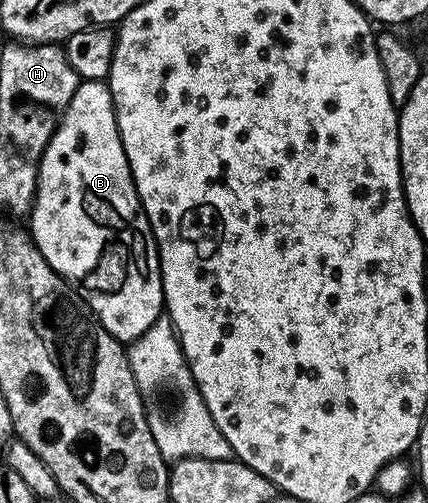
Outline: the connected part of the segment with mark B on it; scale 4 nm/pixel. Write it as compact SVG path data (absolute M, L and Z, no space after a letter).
M83 81L80 83L73 95L73 99L67 105L67 110L60 117L59 126L56 127L54 135L49 139L49 143L39 160L35 204L31 206L29 220L31 220L29 236L41 251L43 258L49 263L49 267L53 267L53 271L57 271L57 275L61 275L69 282L71 288L75 290L75 294L95 312L95 318L105 327L105 331L109 331L109 335L113 335L118 341L130 343L151 330L153 323L159 320L165 309L163 303L163 276L159 270L159 248L155 246L155 237L151 233L151 224L145 215L143 205L139 202L139 196L135 190L135 181L131 178L131 168L119 138L119 128L115 118L115 104L111 98L110 88L103 81Z

